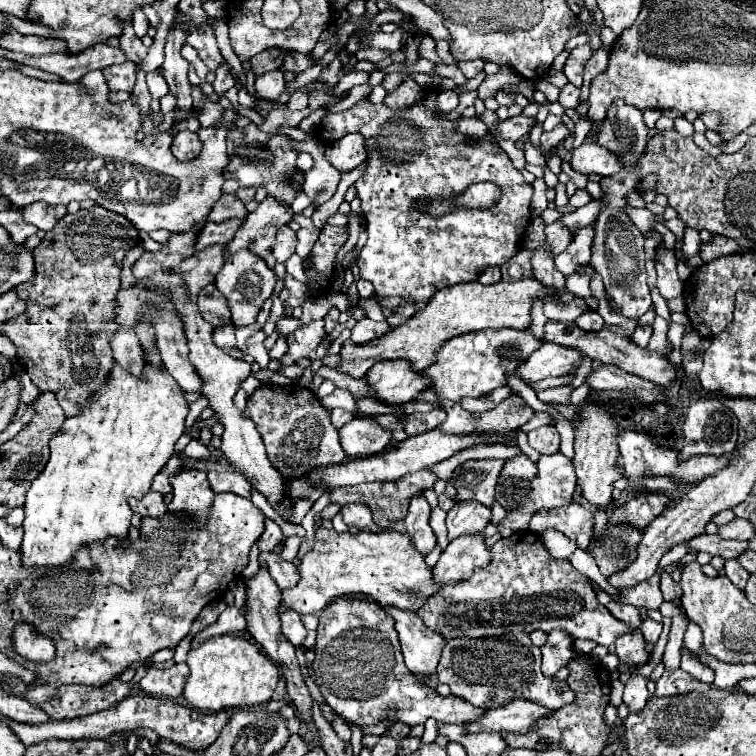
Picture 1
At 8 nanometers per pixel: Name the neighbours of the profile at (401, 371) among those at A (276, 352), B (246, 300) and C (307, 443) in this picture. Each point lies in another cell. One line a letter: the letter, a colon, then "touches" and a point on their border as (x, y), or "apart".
A: apart
B: apart
C: apart

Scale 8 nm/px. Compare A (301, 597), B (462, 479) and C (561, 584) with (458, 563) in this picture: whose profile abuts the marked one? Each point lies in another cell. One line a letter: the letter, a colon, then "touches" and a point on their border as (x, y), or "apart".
A: touches (434, 579)
B: apart
C: touches (473, 571)

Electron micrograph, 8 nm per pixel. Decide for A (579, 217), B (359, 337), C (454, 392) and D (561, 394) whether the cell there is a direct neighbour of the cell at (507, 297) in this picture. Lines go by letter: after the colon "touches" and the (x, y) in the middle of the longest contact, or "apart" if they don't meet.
A: apart
B: touches (371, 341)
C: touches (471, 333)
D: apart

